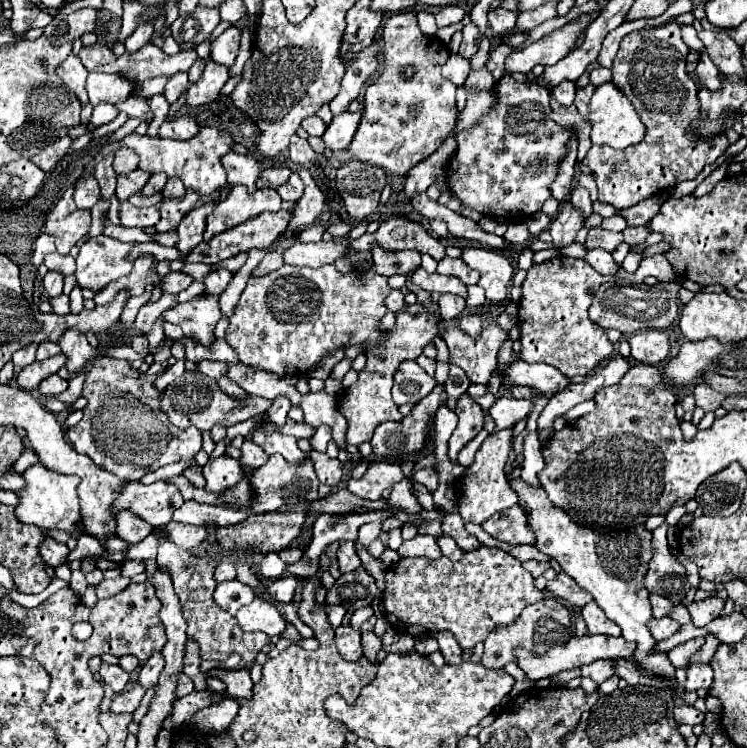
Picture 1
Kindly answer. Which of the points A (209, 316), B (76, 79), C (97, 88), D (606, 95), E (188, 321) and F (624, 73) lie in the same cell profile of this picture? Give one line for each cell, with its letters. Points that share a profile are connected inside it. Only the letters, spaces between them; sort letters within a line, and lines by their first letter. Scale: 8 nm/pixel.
A E
B
C
D
F

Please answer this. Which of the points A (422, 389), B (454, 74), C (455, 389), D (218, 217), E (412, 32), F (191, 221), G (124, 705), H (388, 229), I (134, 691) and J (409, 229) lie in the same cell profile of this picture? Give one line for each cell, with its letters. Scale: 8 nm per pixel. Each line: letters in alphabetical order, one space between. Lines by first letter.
A
B
C
D
E
F
G I
H J

